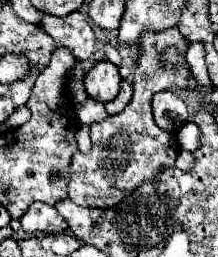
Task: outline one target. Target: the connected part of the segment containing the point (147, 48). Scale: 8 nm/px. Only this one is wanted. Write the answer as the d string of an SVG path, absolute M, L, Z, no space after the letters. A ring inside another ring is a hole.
M172 27L172 29L168 29L168 31L160 31L160 33L148 33L146 35L146 39L140 43L140 47L138 47L138 71L134 73L134 95L132 95L132 101L130 101L130 105L122 111L122 113L118 113L118 115L108 115L108 119L104 119L104 121L100 121L100 123L92 123L90 125L90 129L92 129L92 151L90 153L78 153L76 157L72 157L72 167L70 167L70 185L68 185L68 197L76 203L76 205L80 205L80 207L88 207L88 209L110 209L110 207L116 207L124 197L128 197L128 195L132 195L140 185L144 185L144 183L154 183L156 181L156 177L162 173L162 169L170 169L170 167L174 167L174 161L176 161L176 155L178 155L178 139L176 139L176 135L174 133L170 133L170 131L164 131L164 129L160 129L156 123L154 123L154 115L152 115L152 95L158 93L158 91L164 91L164 89L169 89L172 91L180 91L182 93L187 93L188 89L186 89L187 78L190 74L190 67L188 63L184 63L184 65L164 65L164 57L162 57L162 49L164 47L168 47L168 45L172 45L172 43L176 43L176 47L184 47L184 53L186 53L186 47L188 47L188 39L176 29L176 27Z

